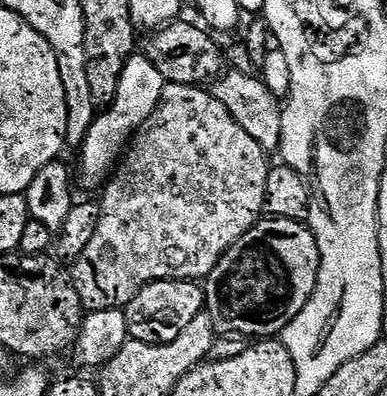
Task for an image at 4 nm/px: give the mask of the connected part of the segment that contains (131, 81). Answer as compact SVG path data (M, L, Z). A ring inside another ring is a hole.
M133 53L129 57L126 61L126 69L122 69L122 77L118 81L114 101L107 104L97 114L86 137L78 144L78 151L80 151L79 186L81 183L84 187L100 189L107 184L132 136L148 120L150 113L154 113L154 109L162 97L164 85L162 73L158 73L158 69L154 69L154 65L150 65L150 61L144 54Z

